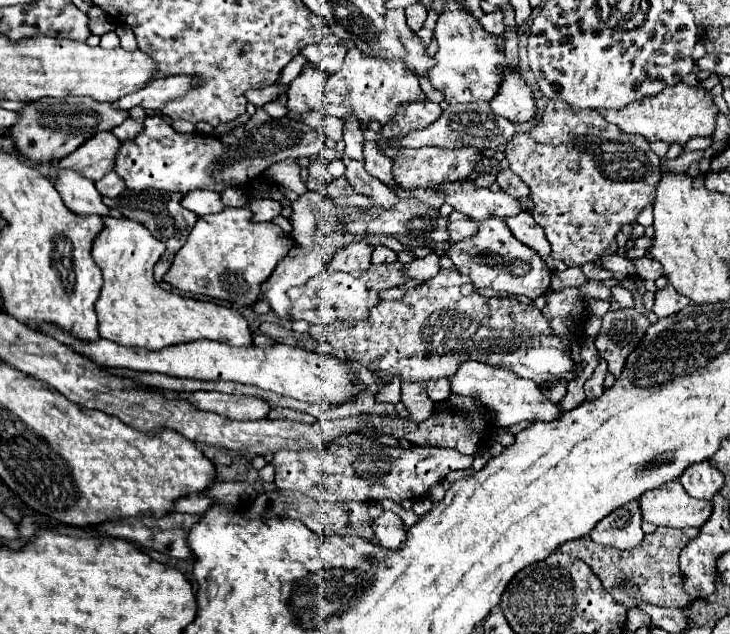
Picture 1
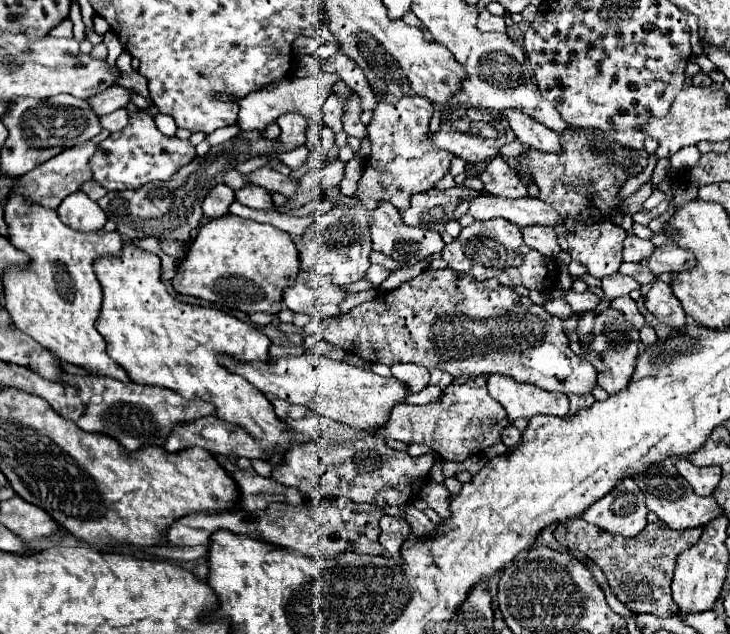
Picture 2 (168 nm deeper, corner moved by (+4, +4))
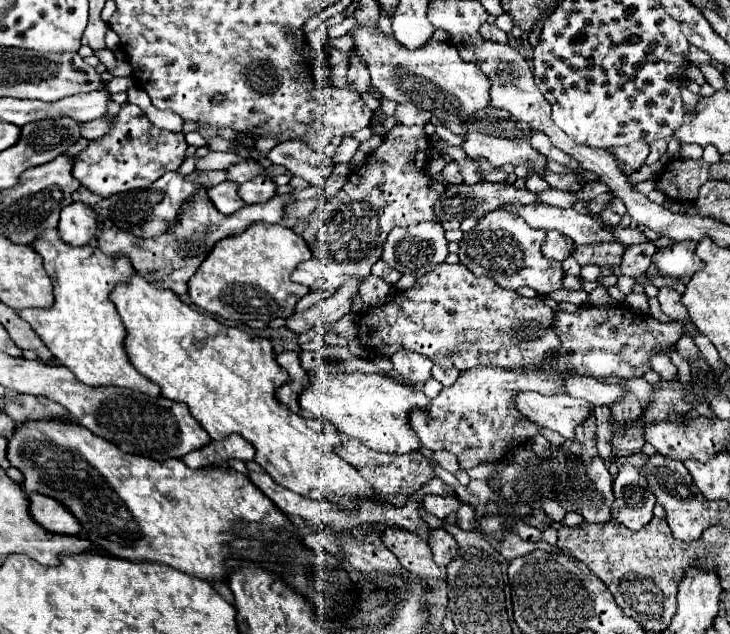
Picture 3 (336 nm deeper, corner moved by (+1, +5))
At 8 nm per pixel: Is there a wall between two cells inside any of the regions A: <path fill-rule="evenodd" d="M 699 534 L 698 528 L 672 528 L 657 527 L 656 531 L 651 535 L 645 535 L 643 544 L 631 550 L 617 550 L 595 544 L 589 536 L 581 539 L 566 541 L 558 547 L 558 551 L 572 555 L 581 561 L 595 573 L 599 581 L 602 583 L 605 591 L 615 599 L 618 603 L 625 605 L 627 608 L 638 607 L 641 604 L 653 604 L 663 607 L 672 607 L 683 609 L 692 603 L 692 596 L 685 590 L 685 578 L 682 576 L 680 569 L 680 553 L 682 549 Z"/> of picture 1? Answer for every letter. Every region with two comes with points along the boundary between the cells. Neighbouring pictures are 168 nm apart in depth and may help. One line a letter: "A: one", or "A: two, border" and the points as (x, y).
A: one

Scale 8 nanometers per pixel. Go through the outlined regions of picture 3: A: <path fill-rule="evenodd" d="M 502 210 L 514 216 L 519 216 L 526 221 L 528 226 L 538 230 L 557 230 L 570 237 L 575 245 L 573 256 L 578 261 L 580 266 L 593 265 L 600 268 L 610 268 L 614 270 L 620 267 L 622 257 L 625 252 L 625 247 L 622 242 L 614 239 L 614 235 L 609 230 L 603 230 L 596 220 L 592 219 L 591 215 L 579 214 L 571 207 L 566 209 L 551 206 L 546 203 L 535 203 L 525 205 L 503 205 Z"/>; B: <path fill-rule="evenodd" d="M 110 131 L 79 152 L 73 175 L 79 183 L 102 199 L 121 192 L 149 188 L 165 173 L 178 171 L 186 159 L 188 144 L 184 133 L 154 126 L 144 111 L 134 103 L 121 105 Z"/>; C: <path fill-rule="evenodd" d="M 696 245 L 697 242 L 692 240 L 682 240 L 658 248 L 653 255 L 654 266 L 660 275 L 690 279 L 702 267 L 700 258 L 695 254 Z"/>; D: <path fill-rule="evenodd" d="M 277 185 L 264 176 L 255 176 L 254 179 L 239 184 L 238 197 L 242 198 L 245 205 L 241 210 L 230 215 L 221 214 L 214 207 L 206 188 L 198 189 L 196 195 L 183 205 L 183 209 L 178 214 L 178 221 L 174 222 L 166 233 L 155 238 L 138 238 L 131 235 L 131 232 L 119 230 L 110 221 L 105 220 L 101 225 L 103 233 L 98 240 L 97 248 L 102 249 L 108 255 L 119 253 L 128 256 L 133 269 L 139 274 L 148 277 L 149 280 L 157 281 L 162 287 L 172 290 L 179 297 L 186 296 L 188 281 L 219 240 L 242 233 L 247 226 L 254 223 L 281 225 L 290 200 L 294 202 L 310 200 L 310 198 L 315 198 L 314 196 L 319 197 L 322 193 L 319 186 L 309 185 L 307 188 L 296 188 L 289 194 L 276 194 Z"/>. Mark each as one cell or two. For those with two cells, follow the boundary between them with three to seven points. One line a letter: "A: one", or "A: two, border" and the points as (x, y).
A: two, border (614, 240), (594, 243), (575, 245)
B: one
C: one
D: two, border (276, 195), (266, 201), (245, 205)

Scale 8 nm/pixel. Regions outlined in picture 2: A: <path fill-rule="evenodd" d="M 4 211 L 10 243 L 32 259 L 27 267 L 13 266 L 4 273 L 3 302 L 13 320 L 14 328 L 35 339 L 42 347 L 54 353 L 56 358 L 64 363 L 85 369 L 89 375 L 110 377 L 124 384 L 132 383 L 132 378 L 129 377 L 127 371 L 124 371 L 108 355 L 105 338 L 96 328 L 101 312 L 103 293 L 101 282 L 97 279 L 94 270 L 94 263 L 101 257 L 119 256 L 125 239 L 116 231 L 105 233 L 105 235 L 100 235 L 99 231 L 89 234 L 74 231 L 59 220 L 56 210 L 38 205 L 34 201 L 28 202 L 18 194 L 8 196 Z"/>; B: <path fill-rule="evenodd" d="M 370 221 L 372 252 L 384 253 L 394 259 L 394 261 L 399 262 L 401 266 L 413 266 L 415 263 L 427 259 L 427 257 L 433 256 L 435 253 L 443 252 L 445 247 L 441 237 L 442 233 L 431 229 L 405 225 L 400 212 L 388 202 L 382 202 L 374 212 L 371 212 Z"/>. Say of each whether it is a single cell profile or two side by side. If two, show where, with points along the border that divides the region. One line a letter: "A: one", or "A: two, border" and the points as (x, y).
A: one
B: one

